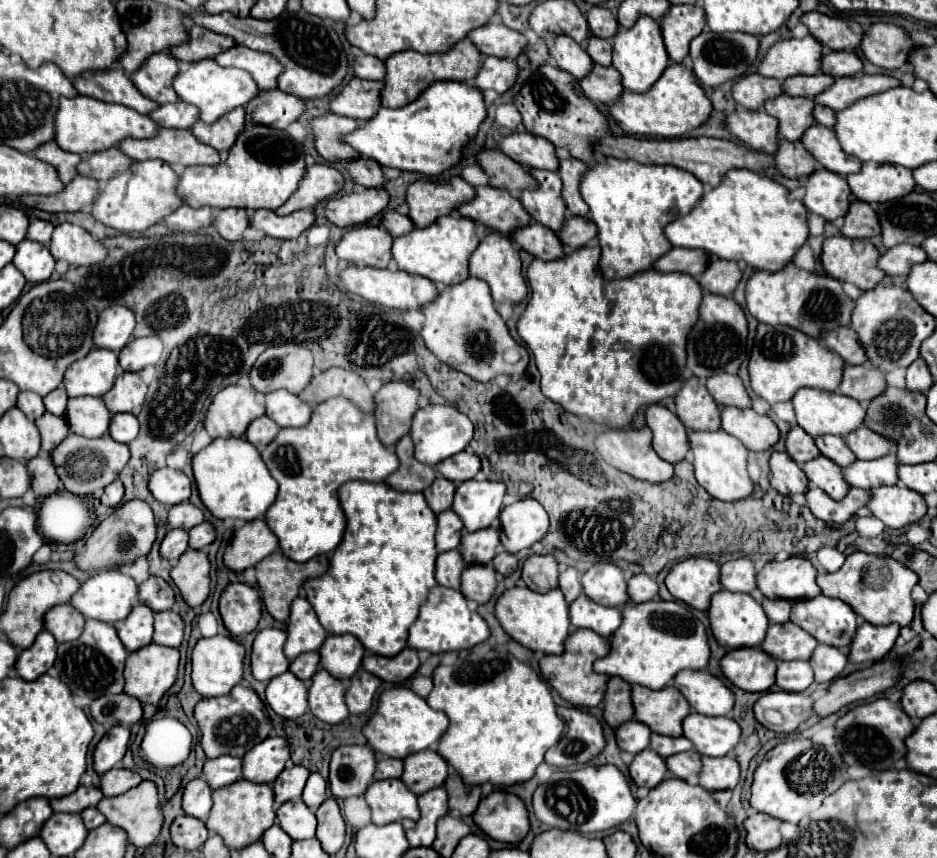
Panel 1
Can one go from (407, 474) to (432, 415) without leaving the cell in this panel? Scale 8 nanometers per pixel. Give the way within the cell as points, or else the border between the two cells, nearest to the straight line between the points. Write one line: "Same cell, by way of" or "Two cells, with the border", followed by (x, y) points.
Two cells, with the border (410, 435), (415, 445), (414, 455), (416, 459), (423, 462), (423, 464), (430, 464), (436, 467)

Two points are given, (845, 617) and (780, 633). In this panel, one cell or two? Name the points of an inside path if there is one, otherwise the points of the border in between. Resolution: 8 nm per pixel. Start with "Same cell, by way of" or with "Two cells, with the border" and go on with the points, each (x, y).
Two cells, with the border (791, 620), (795, 624), (798, 624), (801, 628), (804, 628), (807, 632), (809, 632), (809, 634), (811, 634), (811, 636), (814, 636), (820, 643)

